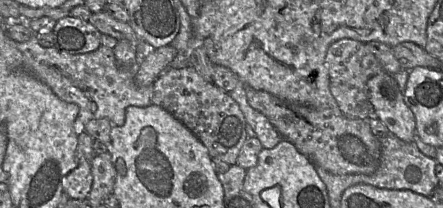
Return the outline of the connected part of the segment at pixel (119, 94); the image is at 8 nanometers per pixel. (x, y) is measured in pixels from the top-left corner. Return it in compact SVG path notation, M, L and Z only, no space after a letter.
M36 34L26 42L16 42L16 48L23 56L25 71L46 84L59 99L78 105L79 131L88 121L99 118L108 119L113 126L122 126L128 106L146 107L152 104L153 86L137 86L134 70L119 67L113 49L101 45L93 52L74 55L55 46L42 47Z

